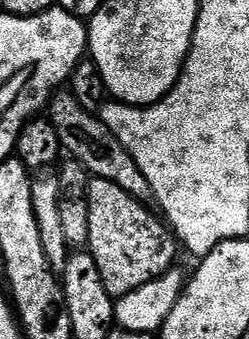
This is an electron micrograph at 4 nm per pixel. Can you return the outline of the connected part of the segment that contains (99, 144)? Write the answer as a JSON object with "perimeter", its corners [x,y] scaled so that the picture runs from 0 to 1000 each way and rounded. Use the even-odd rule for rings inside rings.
{"perimeter":[[[233,271],[197,292],[189,351],[233,395],[249,445],[265,457],[277,451],[273,463],[341,493],[369,522],[446,531],[446,543],[478,543],[494,566],[574,599],[594,599],[614,584],[614,558],[606,543],[590,543],[590,519],[558,507],[558,484],[542,484],[510,437],[478,425],[446,378],[430,378],[430,366],[406,357],[378,327],[333,319],[333,307],[301,295],[289,271]]]}

